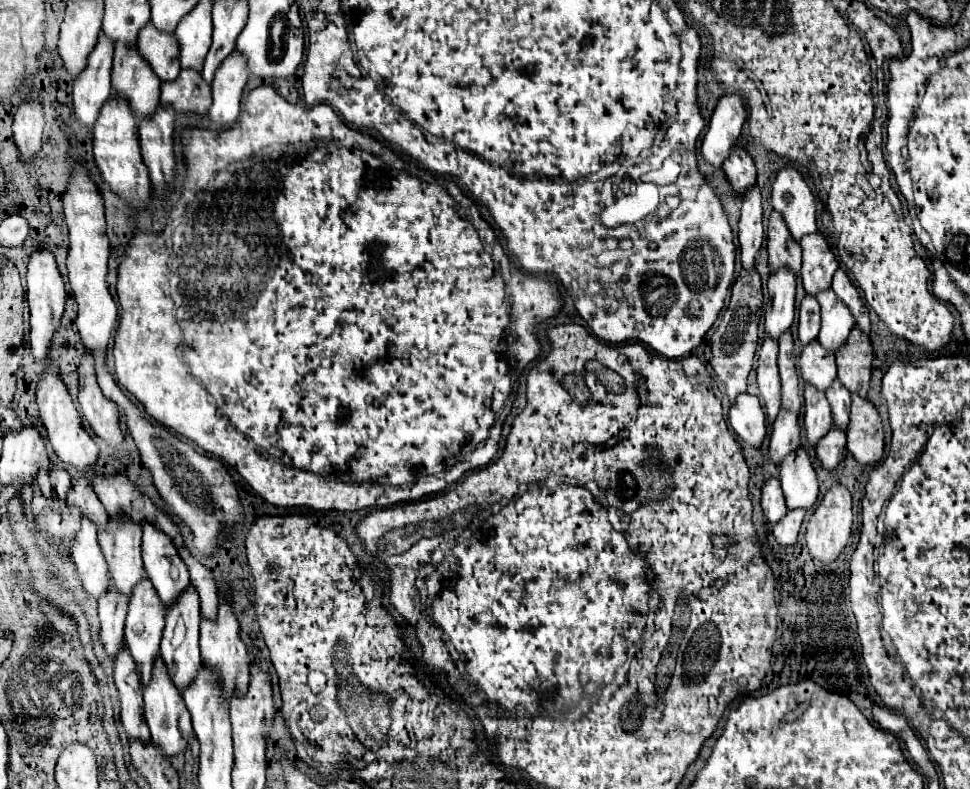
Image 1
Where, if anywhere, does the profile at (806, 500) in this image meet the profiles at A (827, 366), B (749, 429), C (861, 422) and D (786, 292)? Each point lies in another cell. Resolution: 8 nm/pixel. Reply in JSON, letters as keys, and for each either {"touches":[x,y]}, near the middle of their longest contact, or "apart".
{"A":"apart","B":"apart","C":"apart","D":"apart"}

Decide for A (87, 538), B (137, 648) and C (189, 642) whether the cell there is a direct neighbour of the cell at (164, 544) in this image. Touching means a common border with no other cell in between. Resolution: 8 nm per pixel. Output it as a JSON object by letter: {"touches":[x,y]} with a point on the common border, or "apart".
{"A":"apart","B":{"touches":[156,593]},"C":{"touches":[178,598]}}

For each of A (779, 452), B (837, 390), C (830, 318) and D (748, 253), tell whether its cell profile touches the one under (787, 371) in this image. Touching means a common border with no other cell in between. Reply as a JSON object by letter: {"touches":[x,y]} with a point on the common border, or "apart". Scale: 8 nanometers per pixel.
{"A":{"touches":[788,410]},"B":"apart","C":"apart","D":"apart"}

